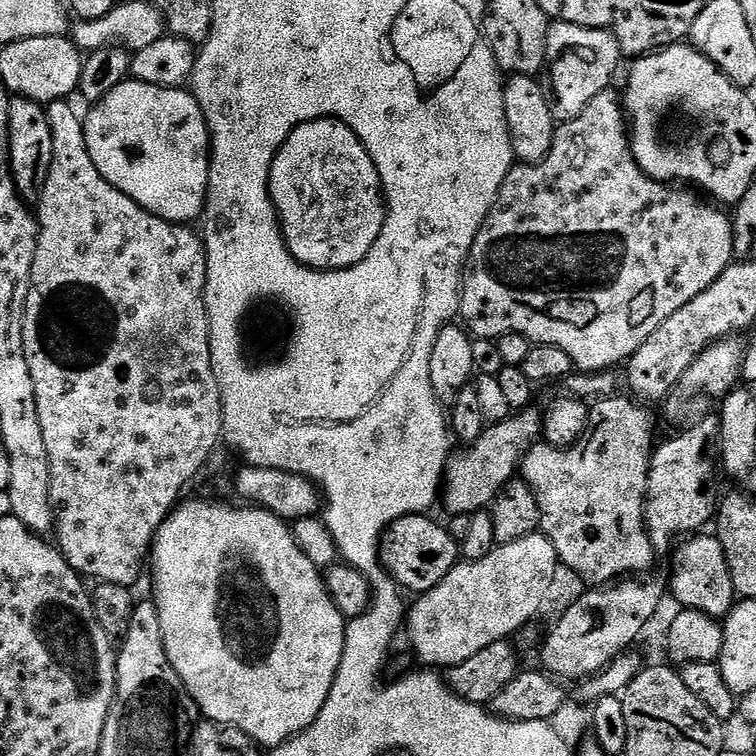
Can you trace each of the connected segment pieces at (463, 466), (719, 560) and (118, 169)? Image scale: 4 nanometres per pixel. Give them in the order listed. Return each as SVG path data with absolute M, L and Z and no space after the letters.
M533 406L527 410L517 411L503 420L485 428L477 440L451 457L444 470L442 485L442 504L452 516L468 515L485 511L496 496L506 486L506 482L517 475L524 455L542 436L542 412Z
M692 534L679 545L680 549L676 553L673 551L672 556L672 588L670 584L670 596L680 603L681 609L689 608L698 610L707 616L723 618L732 611L732 608L738 602L736 587L730 578L730 566L726 562L726 554L722 550L722 542L715 534Z
M127 79L114 86L110 94L91 105L83 117L86 146L98 174L110 182L110 186L126 194L138 206L150 214L171 224L187 225L188 220L199 221L208 197L208 165L210 163L210 137L208 123L202 114L202 106L191 91L183 87L163 88L141 80Z

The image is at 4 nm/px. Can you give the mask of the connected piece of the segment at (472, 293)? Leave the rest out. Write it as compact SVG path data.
M609 90L590 98L586 110L572 120L565 120L559 125L552 139L550 150L544 160L536 164L517 163L507 174L498 190L498 198L486 218L482 222L482 230L478 230L478 238L474 238L474 246L468 255L467 265L462 273L462 291L460 294L459 319L463 327L475 339L499 340L502 334L522 334L533 344L549 344L558 346L558 350L566 350L570 354L573 365L581 373L606 372L615 369L615 364L623 365L686 302L698 298L702 290L714 286L718 278L733 263L734 241L732 239L732 222L729 213L721 210L715 203L701 198L695 191L683 192L683 187L673 186L668 182L657 182L647 176L632 157L632 141L630 128L626 123L626 113L619 95Z

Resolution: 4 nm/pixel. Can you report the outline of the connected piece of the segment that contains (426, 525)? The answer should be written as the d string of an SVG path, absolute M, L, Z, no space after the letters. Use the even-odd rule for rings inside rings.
M421 514L398 518L380 539L380 563L384 571L409 593L423 594L438 586L438 582L442 582L442 578L446 578L461 559L461 545L443 523L439 524L430 517Z

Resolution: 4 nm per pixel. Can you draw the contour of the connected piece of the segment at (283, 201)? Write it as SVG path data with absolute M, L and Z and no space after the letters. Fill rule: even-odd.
M320 117L317 120L310 120L304 124L300 124L291 135L288 136L286 142L280 148L279 153L275 156L271 170L268 175L268 191L271 194L272 204L276 208L277 216L282 218L282 226L286 229L289 247L294 250L308 268L318 269L320 271L336 271L338 269L346 269L358 262L364 260L366 254L374 246L374 242L381 234L381 226L387 216L386 201L382 193L382 185L380 175L377 172L376 163L370 158L369 152L362 146L361 140L354 134L352 128L346 127L341 120L335 118Z

